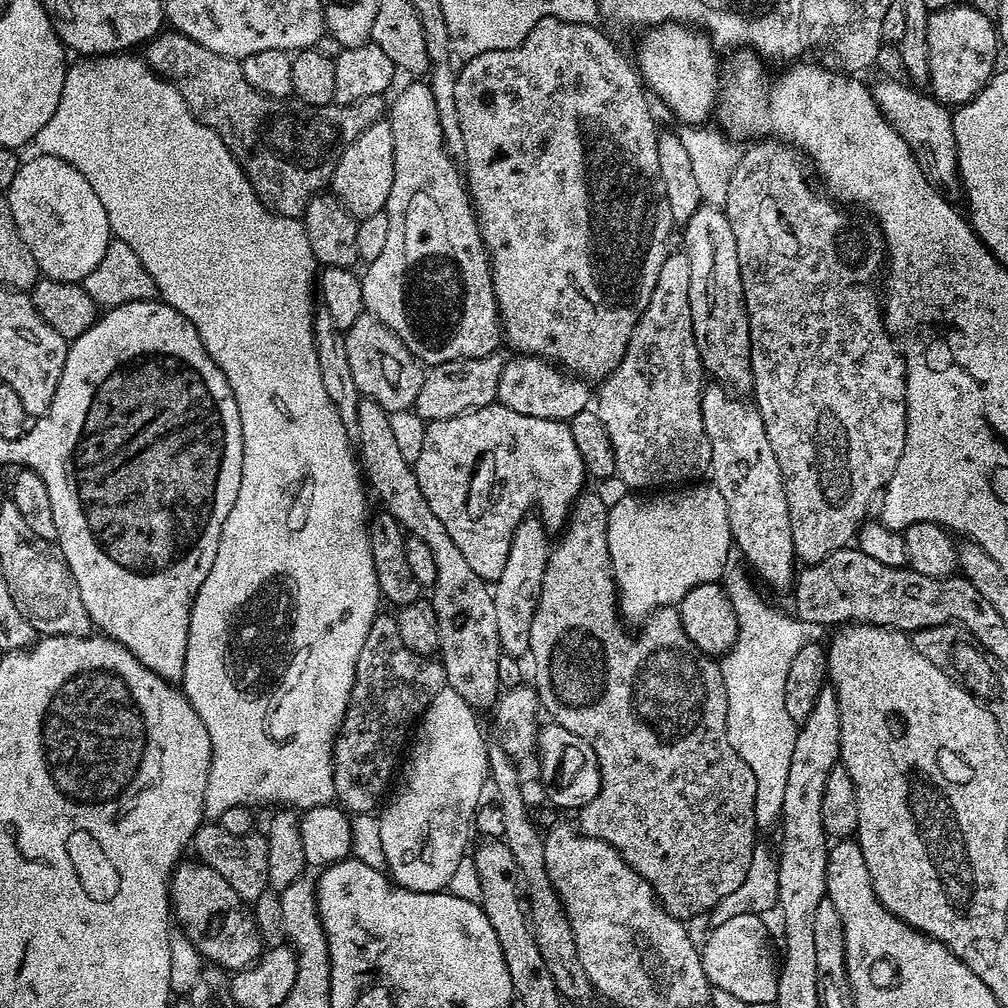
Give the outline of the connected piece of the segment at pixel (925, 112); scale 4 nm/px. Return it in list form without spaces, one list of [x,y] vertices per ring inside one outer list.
[[[880,78],[877,81],[877,84],[871,85],[870,88],[874,102],[880,107],[880,113],[898,130],[898,134],[902,134],[906,146],[910,146],[910,150],[916,155],[918,166],[922,166],[926,178],[939,192],[959,193],[962,185],[958,170],[958,150],[952,125],[952,112],[949,105],[941,104],[931,94],[923,96],[920,93],[923,91],[899,79]]]

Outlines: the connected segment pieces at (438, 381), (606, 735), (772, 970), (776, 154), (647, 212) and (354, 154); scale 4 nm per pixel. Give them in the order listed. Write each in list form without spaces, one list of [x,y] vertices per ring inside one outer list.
[[[493,354],[482,358],[462,358],[454,362],[431,365],[425,371],[422,390],[418,390],[414,410],[427,422],[454,418],[458,414],[466,414],[488,404],[495,404],[498,377],[504,369],[504,361],[503,355]]]
[[[585,490],[572,505],[572,513],[568,522],[559,533],[560,541],[551,545],[546,570],[542,574],[542,590],[534,610],[534,622],[530,622],[530,646],[527,655],[532,656],[532,668],[536,671],[534,687],[540,697],[540,706],[545,713],[549,712],[555,723],[572,731],[578,738],[584,739],[597,756],[600,768],[601,788],[596,797],[586,802],[578,810],[578,827],[585,836],[593,836],[618,850],[624,861],[633,868],[654,890],[670,915],[688,922],[691,916],[703,917],[714,908],[722,898],[738,890],[746,879],[747,870],[758,845],[758,829],[754,818],[754,802],[758,794],[758,782],[754,778],[754,770],[742,762],[742,758],[730,746],[726,718],[728,703],[726,702],[726,682],[722,678],[720,664],[711,655],[700,651],[700,648],[687,636],[683,628],[680,609],[676,606],[658,608],[639,626],[640,633],[631,636],[624,632],[620,625],[621,613],[618,611],[618,593],[616,579],[612,576],[612,563],[608,553],[608,510],[599,498],[596,490]]]
[[[757,914],[735,916],[709,931],[710,936],[701,947],[701,960],[711,987],[727,990],[730,994],[737,995],[739,999],[745,999],[746,1002],[775,1003],[780,964],[777,953],[776,956],[774,954],[770,934],[763,920],[765,919]]]
[[[775,138],[761,139],[753,148],[745,147],[741,151],[740,161],[738,166],[734,166],[730,191],[726,194],[722,209],[728,215],[730,230],[734,230],[746,314],[750,318],[750,364],[754,403],[760,411],[760,417],[766,426],[766,438],[770,438],[770,447],[774,449],[778,466],[782,470],[786,502],[790,506],[790,534],[794,534],[797,561],[804,566],[822,562],[822,558],[834,554],[840,548],[849,547],[857,539],[860,525],[865,523],[869,515],[867,512],[872,499],[891,482],[892,475],[897,475],[898,458],[902,458],[902,450],[906,446],[906,366],[897,341],[884,324],[884,309],[878,284],[876,288],[876,275],[879,272],[881,275],[882,265],[886,260],[884,235],[876,221],[867,215],[857,214],[827,195],[819,191],[816,193],[808,181],[807,171],[809,172],[806,157],[799,148]]]
[[[547,16],[539,20],[536,28],[530,30],[530,34],[526,34],[526,38],[518,46],[514,46],[510,50],[486,50],[486,54],[478,54],[474,58],[464,60],[461,65],[459,65],[456,74],[454,106],[458,106],[458,126],[462,126],[462,146],[464,147],[462,164],[465,164],[463,164],[463,167],[466,169],[466,186],[470,191],[470,200],[474,205],[474,213],[480,226],[480,236],[484,239],[484,247],[488,250],[488,258],[492,266],[492,285],[496,295],[496,310],[503,339],[516,351],[513,353],[539,356],[540,359],[547,360],[571,372],[574,376],[581,377],[589,382],[603,382],[618,366],[618,362],[622,362],[622,358],[626,354],[626,346],[630,342],[630,334],[634,330],[638,318],[642,318],[646,306],[650,306],[650,294],[654,294],[654,286],[658,283],[658,273],[662,271],[662,262],[666,262],[670,251],[668,239],[671,238],[672,231],[674,231],[670,202],[666,198],[666,185],[662,183],[662,170],[658,170],[658,127],[656,128],[656,120],[652,117],[652,108],[648,105],[648,100],[650,101],[649,93],[641,81],[635,63],[629,57],[627,60],[620,53],[619,46],[600,29],[600,26],[579,24],[578,22],[562,22],[553,16]]]
[[[381,118],[363,128],[358,138],[344,147],[334,166],[330,192],[346,211],[361,221],[387,209],[390,186],[394,186],[394,134],[391,123]]]

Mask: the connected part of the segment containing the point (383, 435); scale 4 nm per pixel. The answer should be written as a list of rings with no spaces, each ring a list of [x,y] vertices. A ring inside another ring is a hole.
[[[361,399],[358,406],[358,434],[354,437],[354,444],[358,449],[358,464],[362,469],[363,479],[370,489],[371,495],[373,492],[380,499],[379,507],[383,511],[389,512],[409,537],[426,542],[426,546],[430,546],[430,551],[434,554],[434,563],[438,566],[438,578],[432,583],[430,601],[434,614],[437,615],[438,638],[440,639],[438,659],[444,666],[447,687],[458,690],[458,694],[462,694],[462,698],[466,698],[466,702],[471,708],[491,709],[502,691],[498,678],[498,662],[502,655],[502,649],[498,638],[498,621],[494,615],[492,588],[485,580],[478,578],[478,574],[474,574],[474,569],[466,563],[466,558],[458,550],[458,546],[454,546],[454,538],[450,538],[446,526],[442,526],[442,522],[438,522],[434,510],[430,510],[430,505],[426,502],[425,496],[422,495],[422,486],[418,486],[414,465],[406,462],[406,457],[400,452],[390,427],[388,414],[387,410],[378,406],[378,402]]]

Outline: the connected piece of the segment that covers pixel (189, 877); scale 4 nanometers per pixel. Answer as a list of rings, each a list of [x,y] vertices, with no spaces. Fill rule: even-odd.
[[[181,862],[176,865],[172,872],[172,882],[168,885],[168,894],[170,897],[170,912],[180,923],[179,931],[188,937],[188,940],[197,948],[203,959],[209,965],[225,970],[239,970],[249,968],[260,960],[266,945],[260,939],[260,931],[256,925],[256,919],[252,917],[251,911],[246,910],[246,901],[238,898],[234,890],[230,887],[230,882],[218,874],[218,870],[210,870],[210,866],[193,862]]]

